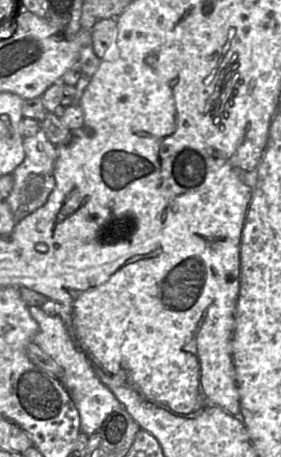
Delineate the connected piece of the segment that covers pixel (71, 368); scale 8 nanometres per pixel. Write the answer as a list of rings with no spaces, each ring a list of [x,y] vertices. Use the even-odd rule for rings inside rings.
[[[36,306],[29,307],[29,312],[39,326],[33,342],[62,368],[62,385],[69,393],[80,415],[80,433],[90,436],[99,432],[106,417],[115,410],[121,409],[121,402],[96,374],[87,356],[75,347],[64,322],[58,315],[50,317]]]

